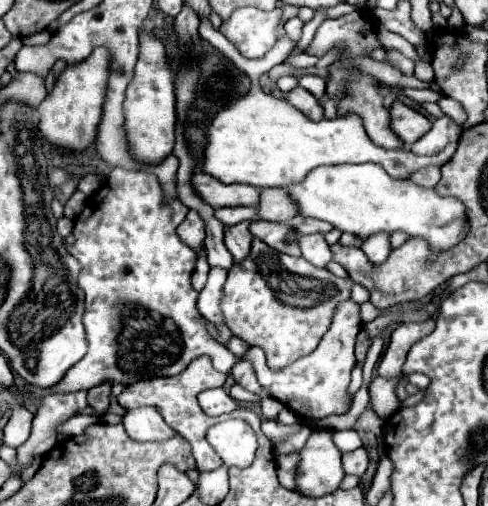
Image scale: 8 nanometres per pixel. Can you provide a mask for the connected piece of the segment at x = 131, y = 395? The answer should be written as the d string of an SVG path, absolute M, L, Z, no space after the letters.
M198 357L176 377L150 377L150 379L140 379L140 381L134 381L134 383L126 385L122 389L122 393L118 395L118 403L124 409L134 409L134 407L142 407L142 405L158 407L164 421L192 445L192 455L196 459L196 467L198 469L218 469L222 465L222 459L214 453L214 449L206 441L206 431L208 431L208 427L212 427L220 421L226 421L226 419L208 417L200 409L196 397L198 397L200 391L222 387L226 379L227 375L214 371L210 357Z

